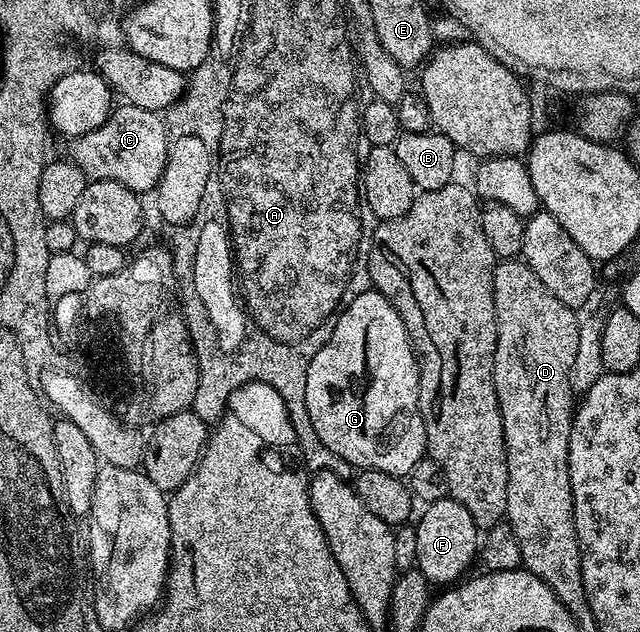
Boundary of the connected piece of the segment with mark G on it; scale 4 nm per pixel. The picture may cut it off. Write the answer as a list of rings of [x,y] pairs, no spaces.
[[[369,291],[358,295],[358,299],[354,299],[354,303],[350,303],[350,307],[346,307],[346,311],[340,316],[330,339],[320,348],[318,355],[314,355],[314,359],[310,359],[310,367],[306,367],[306,411],[310,415],[310,423],[314,423],[314,431],[318,431],[318,439],[322,439],[322,443],[326,443],[326,447],[330,447],[330,451],[334,451],[334,455],[338,455],[342,460],[347,461],[349,466],[355,467],[357,470],[386,471],[390,475],[404,479],[414,467],[414,463],[418,463],[425,457],[428,436],[420,414],[420,362],[412,347],[412,341],[408,338],[401,310],[397,306],[391,305],[381,293]]]

